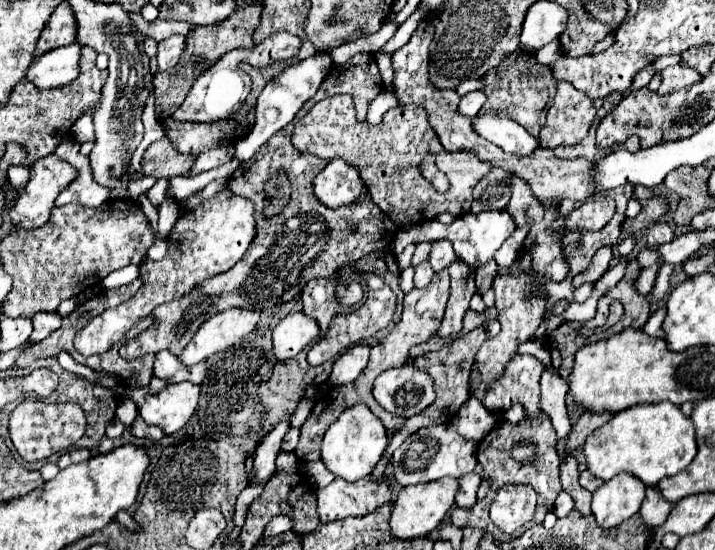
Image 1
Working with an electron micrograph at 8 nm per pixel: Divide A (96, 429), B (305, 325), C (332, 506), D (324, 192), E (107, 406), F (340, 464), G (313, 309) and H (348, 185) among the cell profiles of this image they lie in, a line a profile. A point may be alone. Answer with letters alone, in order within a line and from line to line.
A E
B
C
D H
F
G

